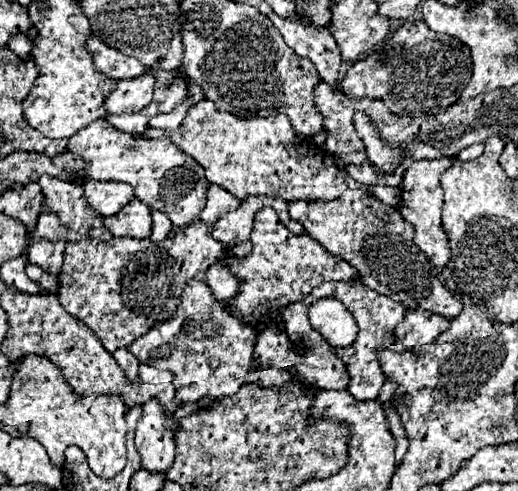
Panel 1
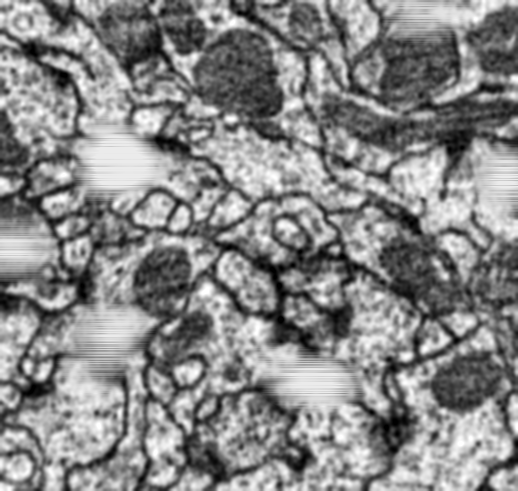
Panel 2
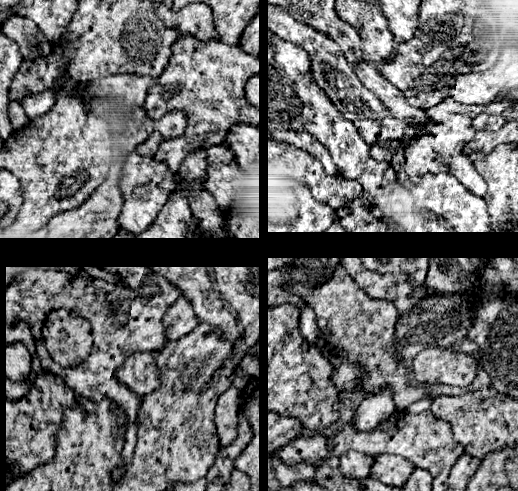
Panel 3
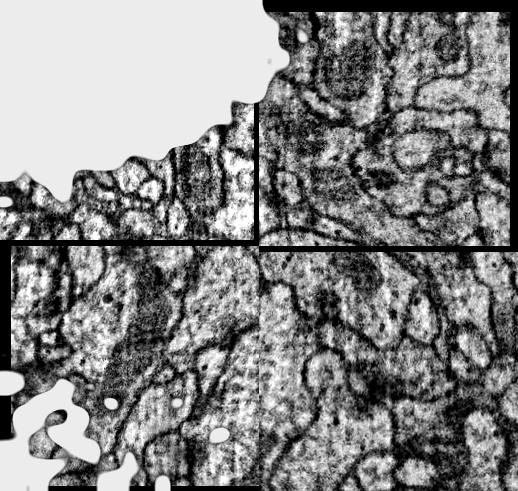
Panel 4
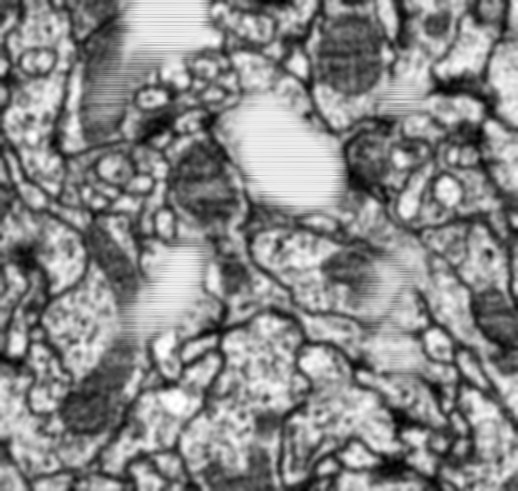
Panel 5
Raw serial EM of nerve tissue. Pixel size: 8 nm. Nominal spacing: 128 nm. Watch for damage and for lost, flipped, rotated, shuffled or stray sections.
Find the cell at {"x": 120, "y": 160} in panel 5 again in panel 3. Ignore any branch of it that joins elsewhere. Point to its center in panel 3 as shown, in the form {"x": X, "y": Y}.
{"x": 392, "y": 469}

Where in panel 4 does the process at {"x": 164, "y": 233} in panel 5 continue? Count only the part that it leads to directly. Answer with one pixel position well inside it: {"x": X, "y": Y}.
{"x": 178, "y": 221}

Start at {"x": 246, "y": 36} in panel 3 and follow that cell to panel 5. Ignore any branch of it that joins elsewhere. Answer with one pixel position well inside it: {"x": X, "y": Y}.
{"x": 330, "y": 278}

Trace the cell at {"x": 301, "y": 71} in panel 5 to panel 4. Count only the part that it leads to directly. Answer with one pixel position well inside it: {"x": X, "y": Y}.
{"x": 309, "y": 95}

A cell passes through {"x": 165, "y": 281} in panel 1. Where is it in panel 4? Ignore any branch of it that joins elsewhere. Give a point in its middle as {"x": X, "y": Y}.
{"x": 174, "y": 258}

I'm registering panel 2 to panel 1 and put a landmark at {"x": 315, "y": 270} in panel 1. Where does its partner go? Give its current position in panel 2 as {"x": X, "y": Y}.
{"x": 340, "y": 276}

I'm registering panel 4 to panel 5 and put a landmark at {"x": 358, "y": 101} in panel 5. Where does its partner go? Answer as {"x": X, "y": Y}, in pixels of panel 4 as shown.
{"x": 351, "y": 109}

